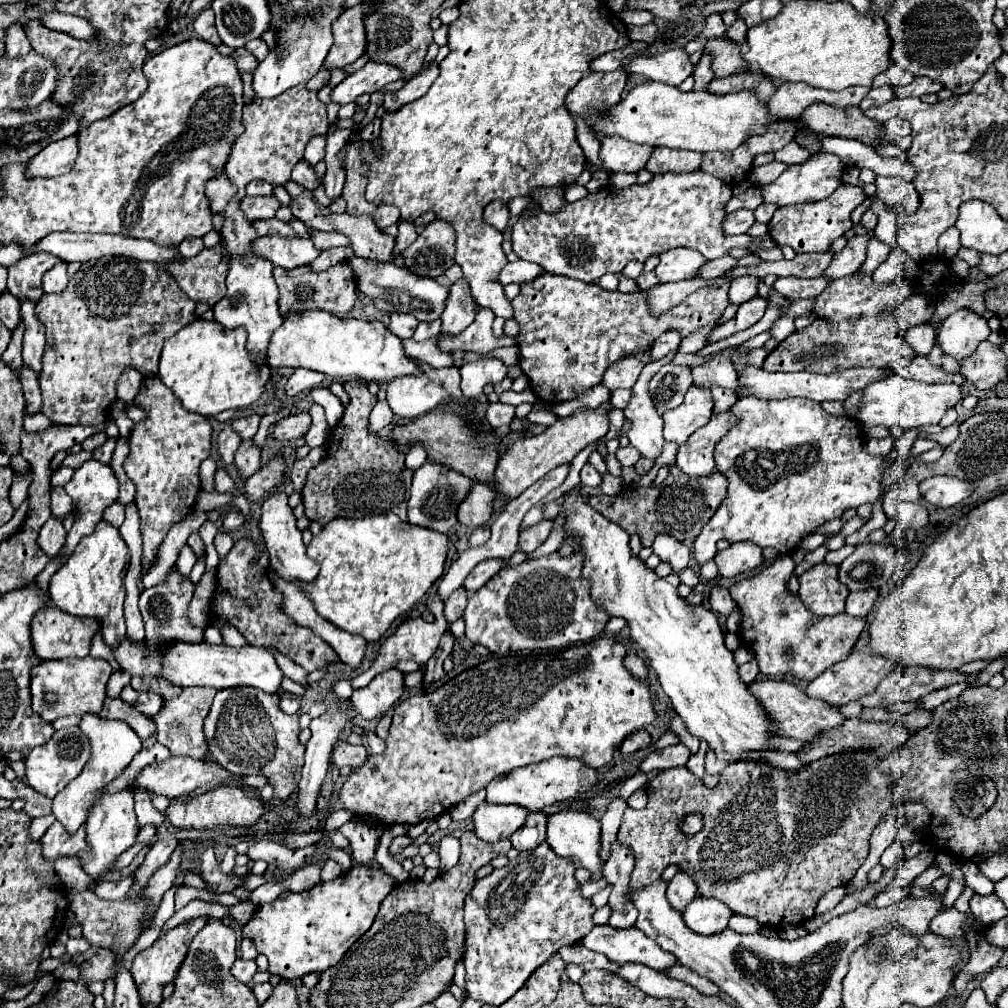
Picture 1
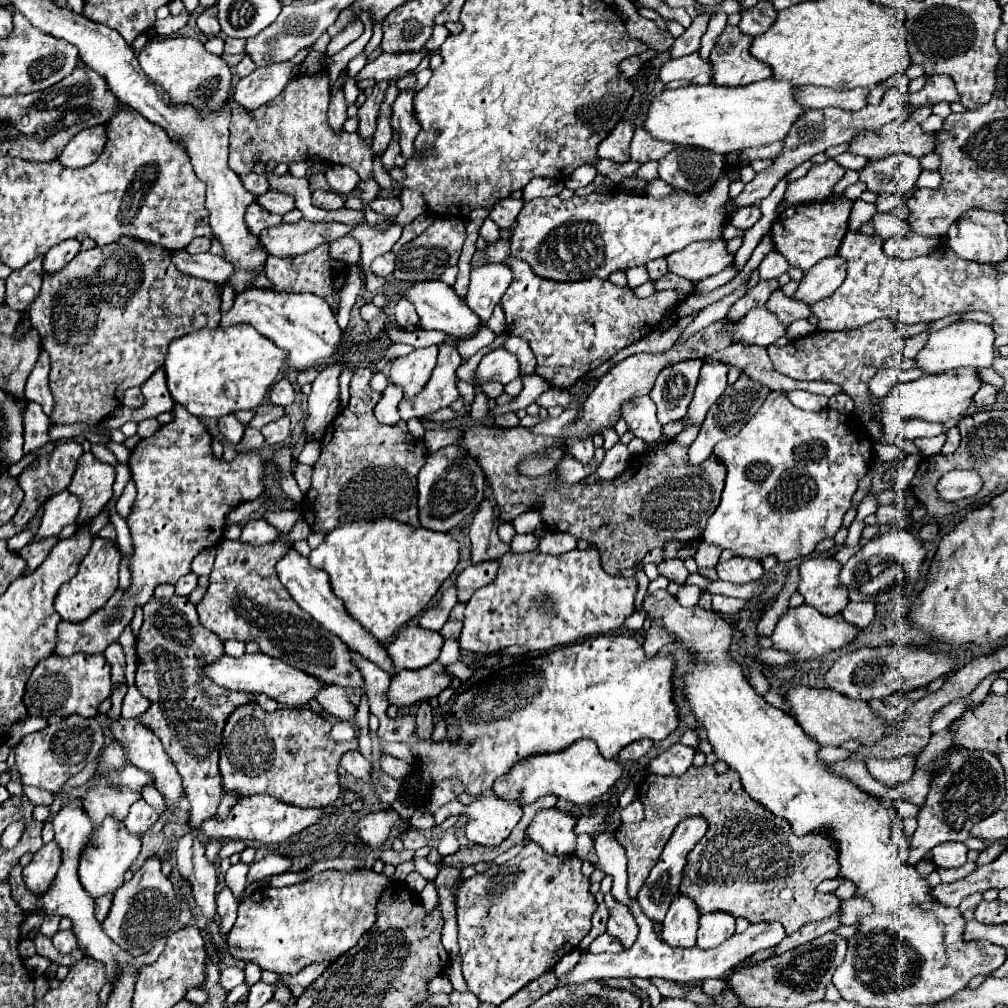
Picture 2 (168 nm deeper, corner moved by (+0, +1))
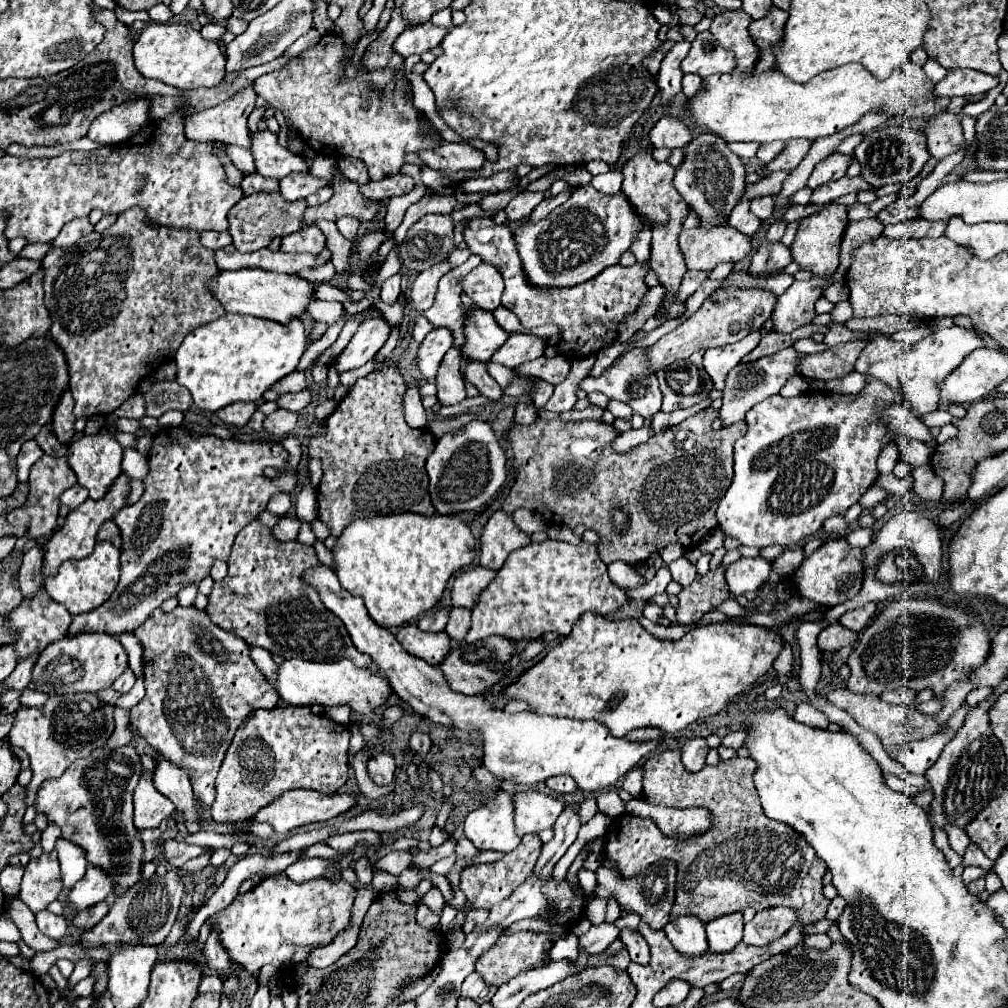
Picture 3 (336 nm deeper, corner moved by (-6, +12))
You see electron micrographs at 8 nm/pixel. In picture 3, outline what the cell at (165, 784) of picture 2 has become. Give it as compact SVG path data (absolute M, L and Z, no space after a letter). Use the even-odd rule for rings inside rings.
M153 753L155 759L155 777L153 783L157 787L157 791L161 791L165 797L169 797L177 809L181 809L185 813L187 819L187 829L189 833L197 833L199 831L199 815L197 815L197 807L195 807L195 797L193 797L193 789L191 789L191 781L189 781L189 773L183 771L181 767L177 767L175 763L171 763L167 757L163 757L161 753Z

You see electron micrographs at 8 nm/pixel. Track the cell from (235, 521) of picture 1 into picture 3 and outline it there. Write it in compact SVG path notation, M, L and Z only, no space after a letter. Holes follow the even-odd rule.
M279 517L277 525L271 529L273 537L279 539L279 541L283 541L283 539L295 539L297 531L299 531L299 521L291 519L291 517Z

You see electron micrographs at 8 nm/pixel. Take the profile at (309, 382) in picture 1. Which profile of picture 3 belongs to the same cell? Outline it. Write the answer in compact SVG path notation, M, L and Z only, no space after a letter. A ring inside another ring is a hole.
M293 371L289 373L287 377L279 379L273 387L269 387L269 391L265 391L263 399L265 401L275 401L279 395L283 393L297 393L297 391L303 391L307 387L307 381L305 381L305 375L301 371Z

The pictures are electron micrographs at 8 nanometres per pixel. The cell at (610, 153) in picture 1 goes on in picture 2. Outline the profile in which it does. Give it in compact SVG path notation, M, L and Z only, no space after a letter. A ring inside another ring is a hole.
M643 128L635 130L633 140L631 140L631 160L637 162L651 162L659 160L665 154L669 154L675 148L671 142L663 142L659 138L651 138L651 134L645 134Z

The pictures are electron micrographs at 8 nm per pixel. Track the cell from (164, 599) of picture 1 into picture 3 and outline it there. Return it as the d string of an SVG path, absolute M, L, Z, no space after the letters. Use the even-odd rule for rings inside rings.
M177 605L171 613L155 609L153 615L149 615L149 619L135 629L135 635L143 645L143 679L147 693L131 709L131 725L153 749L189 771L195 799L203 809L211 809L215 799L215 779L237 727L251 711L273 709L279 695L251 661L247 643L237 639L237 635L229 635L229 631L213 625L209 615L195 605Z

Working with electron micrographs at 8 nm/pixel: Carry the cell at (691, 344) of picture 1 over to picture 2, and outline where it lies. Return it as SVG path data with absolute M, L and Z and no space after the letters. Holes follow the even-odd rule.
M759 306L747 312L747 316L741 322L729 326L729 334L735 338L735 342L747 340L751 344L767 348L775 344L779 338L787 336L787 326L783 326L767 306Z

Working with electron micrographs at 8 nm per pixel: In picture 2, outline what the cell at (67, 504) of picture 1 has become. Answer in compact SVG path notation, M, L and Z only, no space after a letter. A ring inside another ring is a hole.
M63 490L61 494L49 498L43 506L45 514L41 518L41 526L39 526L35 538L32 538L30 543L37 542L39 538L57 536L63 526L75 524L75 518L79 516L79 506L81 506L79 498L75 498L67 490Z

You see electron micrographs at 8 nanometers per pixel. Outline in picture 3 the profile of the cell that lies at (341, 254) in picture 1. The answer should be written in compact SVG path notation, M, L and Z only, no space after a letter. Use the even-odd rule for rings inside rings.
M345 217L345 219L337 219L337 229L339 233L349 239L349 241L355 241L357 235L359 235L359 221L353 219L353 217Z

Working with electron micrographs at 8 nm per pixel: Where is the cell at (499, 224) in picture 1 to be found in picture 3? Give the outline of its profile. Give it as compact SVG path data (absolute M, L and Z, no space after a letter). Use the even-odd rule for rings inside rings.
M523 191L523 193L519 193L519 195L515 195L509 203L507 203L507 207L505 207L505 213L507 213L507 219L509 221L525 221L529 215L531 215L531 211L535 209L535 205L537 203L541 203L541 199L543 199L543 193L533 193L533 191Z

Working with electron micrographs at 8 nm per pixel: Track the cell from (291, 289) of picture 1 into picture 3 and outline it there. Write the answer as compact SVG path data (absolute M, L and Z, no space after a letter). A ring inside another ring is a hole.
M313 225L313 227L305 227L297 233L285 235L281 237L281 251L283 253L311 253L311 255L319 255L321 251L327 249L325 243L325 235L323 231Z

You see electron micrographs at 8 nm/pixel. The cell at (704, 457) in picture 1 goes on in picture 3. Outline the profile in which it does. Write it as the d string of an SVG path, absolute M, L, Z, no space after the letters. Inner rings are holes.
M787 347L783 351L777 351L773 355L757 359L753 363L739 363L737 367L733 367L733 371L727 375L727 383L725 383L725 389L723 389L723 405L719 409L719 419L721 419L723 427L737 423L737 421L743 421L745 413L751 407L755 407L763 399L779 393L779 389L785 385L785 381L793 373L797 373L797 369L795 369L797 355L799 353L793 347Z

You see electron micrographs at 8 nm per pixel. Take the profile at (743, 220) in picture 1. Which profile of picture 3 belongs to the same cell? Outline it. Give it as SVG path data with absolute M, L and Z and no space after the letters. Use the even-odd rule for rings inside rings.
M755 197L755 199L751 201L751 211L753 211L759 219L771 217L771 211L773 211L773 197Z

